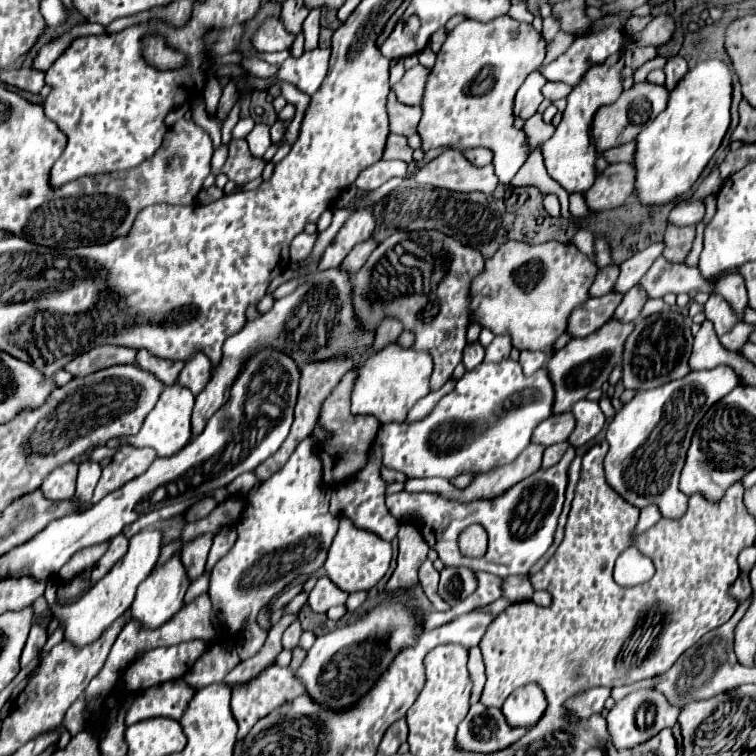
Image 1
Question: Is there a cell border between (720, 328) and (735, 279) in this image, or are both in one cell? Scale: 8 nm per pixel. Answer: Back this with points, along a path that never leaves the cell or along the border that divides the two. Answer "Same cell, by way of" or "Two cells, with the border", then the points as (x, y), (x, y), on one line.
Two cells, with the border (714, 294), (724, 297), (724, 299), (730, 304), (732, 311), (734, 311), (734, 313), (738, 316), (739, 322)

